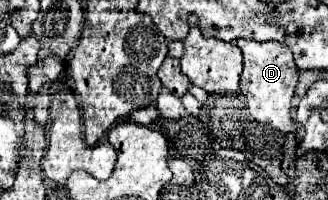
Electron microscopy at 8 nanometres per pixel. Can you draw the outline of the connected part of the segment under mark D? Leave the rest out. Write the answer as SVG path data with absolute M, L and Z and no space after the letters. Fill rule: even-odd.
M236 40L236 46L244 54L244 72L240 76L240 92L246 97L250 115L256 122L276 128L280 134L290 134L296 130L290 118L290 100L298 82L298 68L294 64L292 52L278 42L256 42L256 40Z

